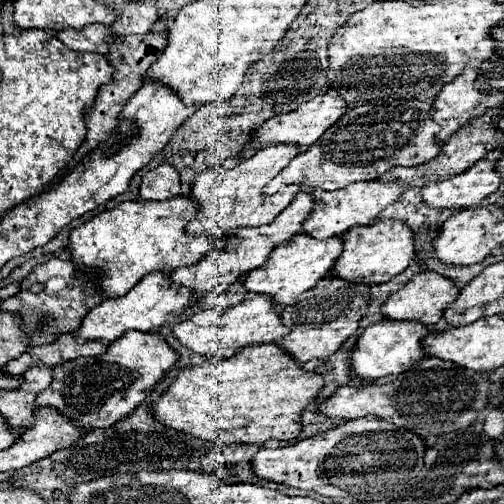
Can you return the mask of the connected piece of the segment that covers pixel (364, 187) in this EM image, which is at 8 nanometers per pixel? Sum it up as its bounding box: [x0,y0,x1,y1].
[302,181,406,239]

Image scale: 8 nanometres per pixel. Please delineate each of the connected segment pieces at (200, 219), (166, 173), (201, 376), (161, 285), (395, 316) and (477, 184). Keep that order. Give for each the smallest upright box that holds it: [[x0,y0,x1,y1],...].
[[186,145,300,239],[140,165,180,199],[152,343,324,445],[76,271,196,343],[380,271,458,325],[422,151,502,209]]

